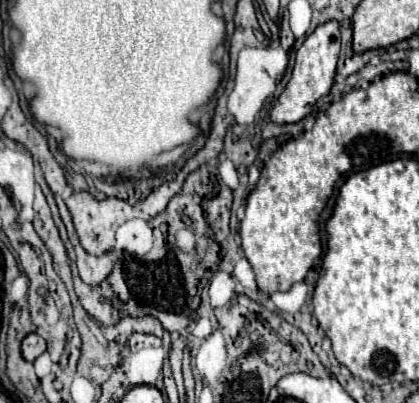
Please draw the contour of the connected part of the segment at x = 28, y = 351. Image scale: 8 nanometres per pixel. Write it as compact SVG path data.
M29 333L25 339L23 339L23 345L21 345L21 351L23 351L23 357L27 361L35 361L41 353L47 351L47 341L37 335L37 333Z

